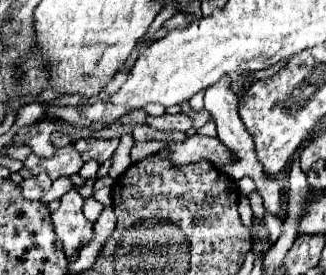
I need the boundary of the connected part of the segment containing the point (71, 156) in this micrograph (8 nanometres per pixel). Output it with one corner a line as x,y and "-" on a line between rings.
68,145
58,149
50,159
42,159
38,155
28,155
24,165
32,171
32,175
40,175
40,173
48,173
48,177
54,181
58,177
70,177
72,173
78,173
84,165
80,153

